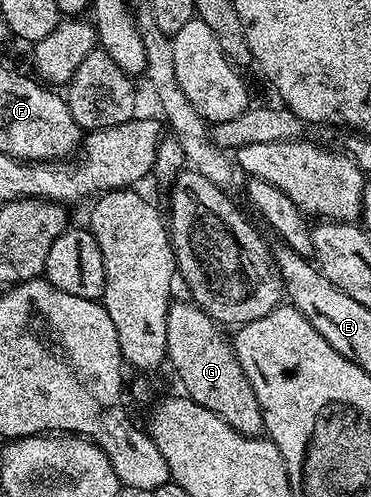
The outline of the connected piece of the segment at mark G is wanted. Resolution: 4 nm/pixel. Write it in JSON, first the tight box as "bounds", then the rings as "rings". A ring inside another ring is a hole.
{"bounds":[166,302,265,439],"rings":[[[171,302],[168,309],[168,341],[166,358],[168,367],[178,374],[182,382],[181,390],[196,405],[212,409],[220,421],[232,425],[236,433],[247,435],[252,439],[259,438],[265,432],[264,417],[260,401],[256,401],[256,389],[248,381],[244,369],[234,352],[234,344],[225,335],[223,328],[215,323],[214,318],[203,311],[197,303]]]}

